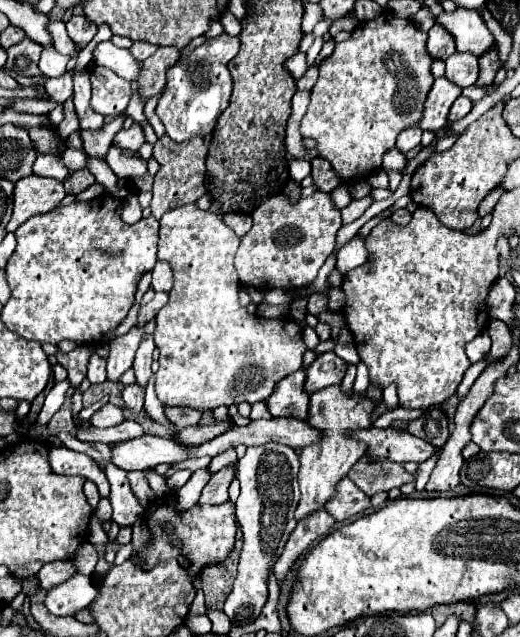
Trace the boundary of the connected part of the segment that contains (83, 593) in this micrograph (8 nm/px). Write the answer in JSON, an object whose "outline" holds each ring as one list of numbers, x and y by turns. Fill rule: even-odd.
{"outline":[[75,574,67,582,51,588,45,596,45,606,55,616,73,616,77,610,89,606,97,596,97,588,93,586,89,576]]}

